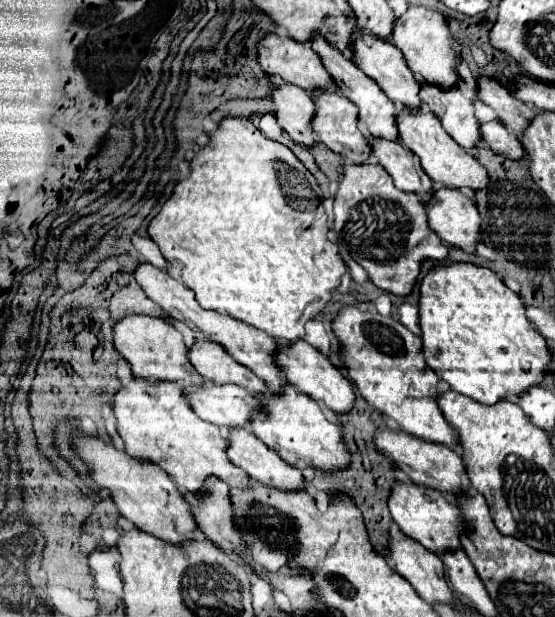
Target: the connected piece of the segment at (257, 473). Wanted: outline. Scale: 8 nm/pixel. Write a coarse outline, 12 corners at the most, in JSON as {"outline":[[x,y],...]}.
{"outline":[[231,431],[229,459],[257,483],[303,491],[301,469],[253,431]]}

